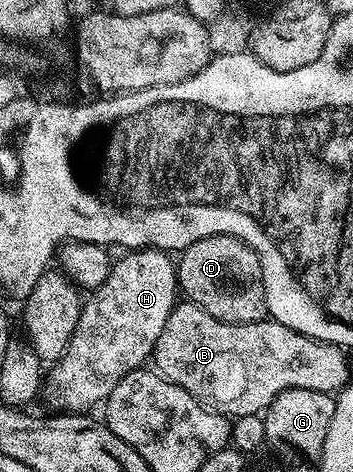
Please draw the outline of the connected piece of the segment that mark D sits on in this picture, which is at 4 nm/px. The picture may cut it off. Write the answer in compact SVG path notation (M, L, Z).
M212 233L210 237L193 243L187 249L182 250L177 257L178 288L188 302L199 305L213 319L240 325L241 323L253 323L262 321L268 316L267 300L265 299L265 283L259 255L254 249L249 248L243 241L235 237L228 237L225 233Z

